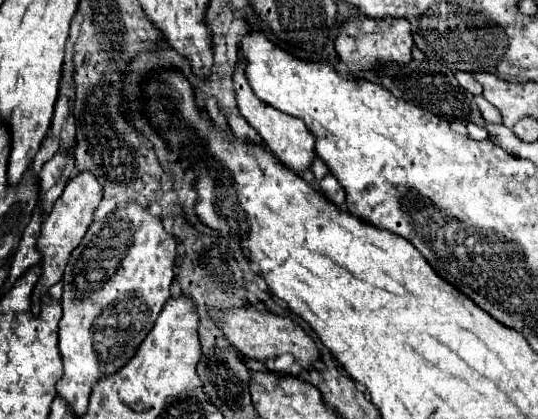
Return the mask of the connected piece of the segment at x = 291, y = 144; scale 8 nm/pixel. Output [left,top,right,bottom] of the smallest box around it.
[233,61,315,173]

